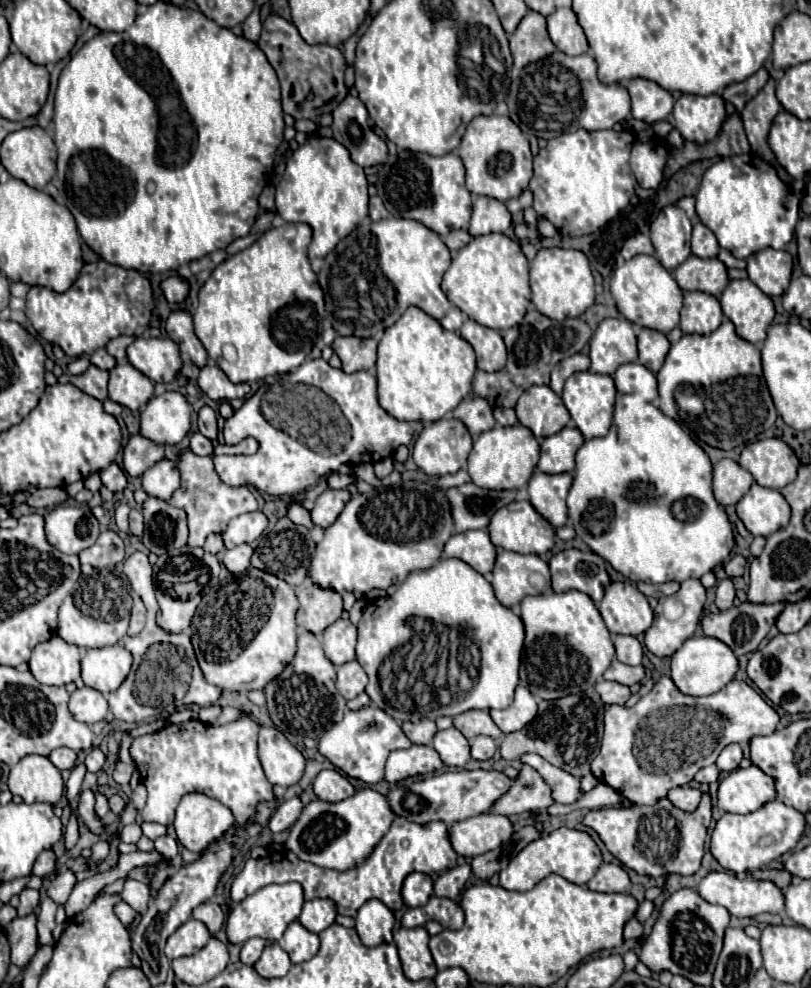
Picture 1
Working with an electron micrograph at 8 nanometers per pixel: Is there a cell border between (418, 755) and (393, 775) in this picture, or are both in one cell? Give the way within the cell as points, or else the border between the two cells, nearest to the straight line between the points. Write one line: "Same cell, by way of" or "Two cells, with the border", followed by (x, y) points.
Same cell, by way of (414, 768), (393, 768)

